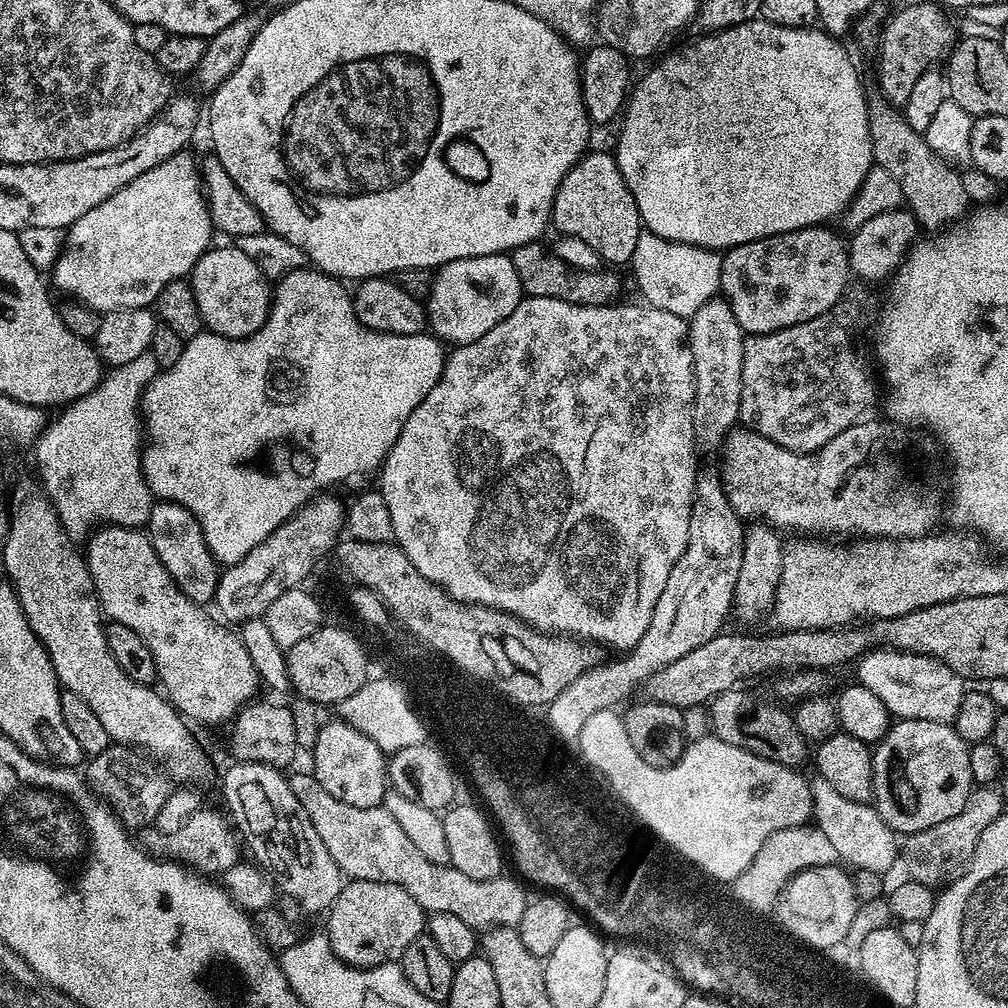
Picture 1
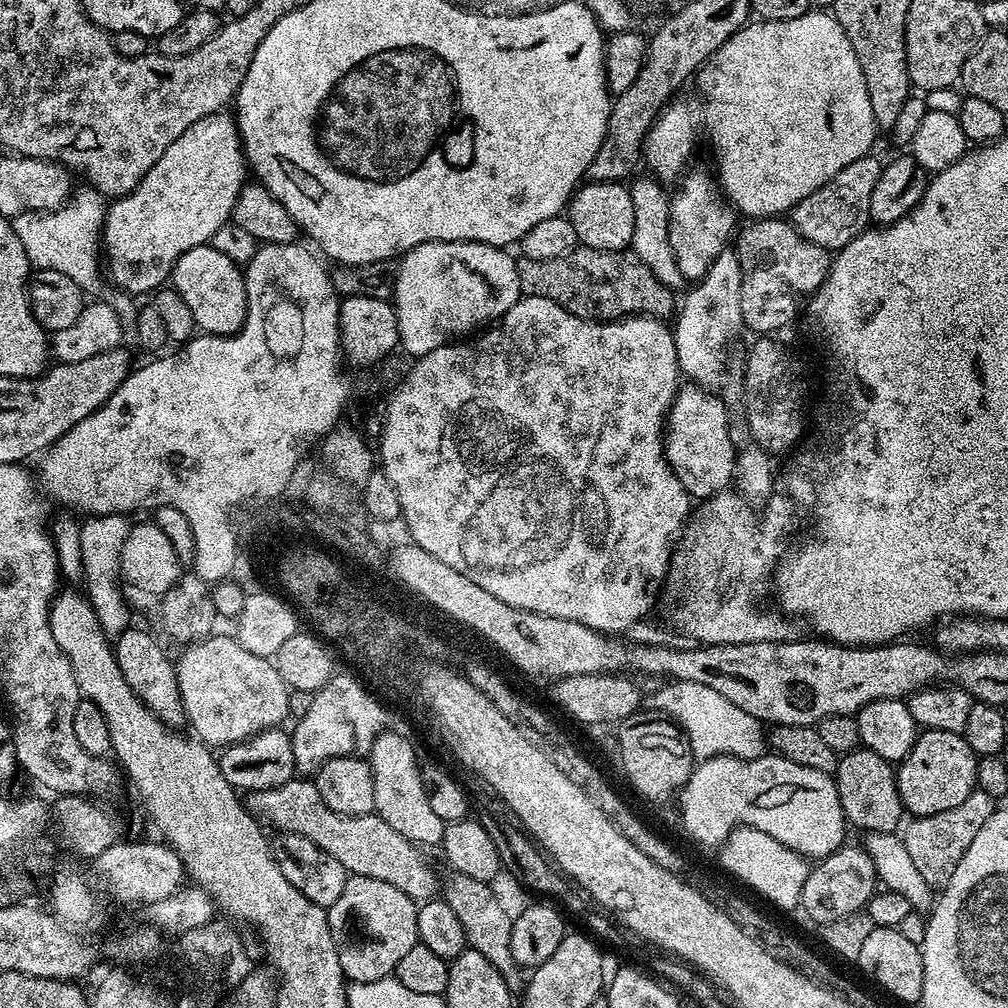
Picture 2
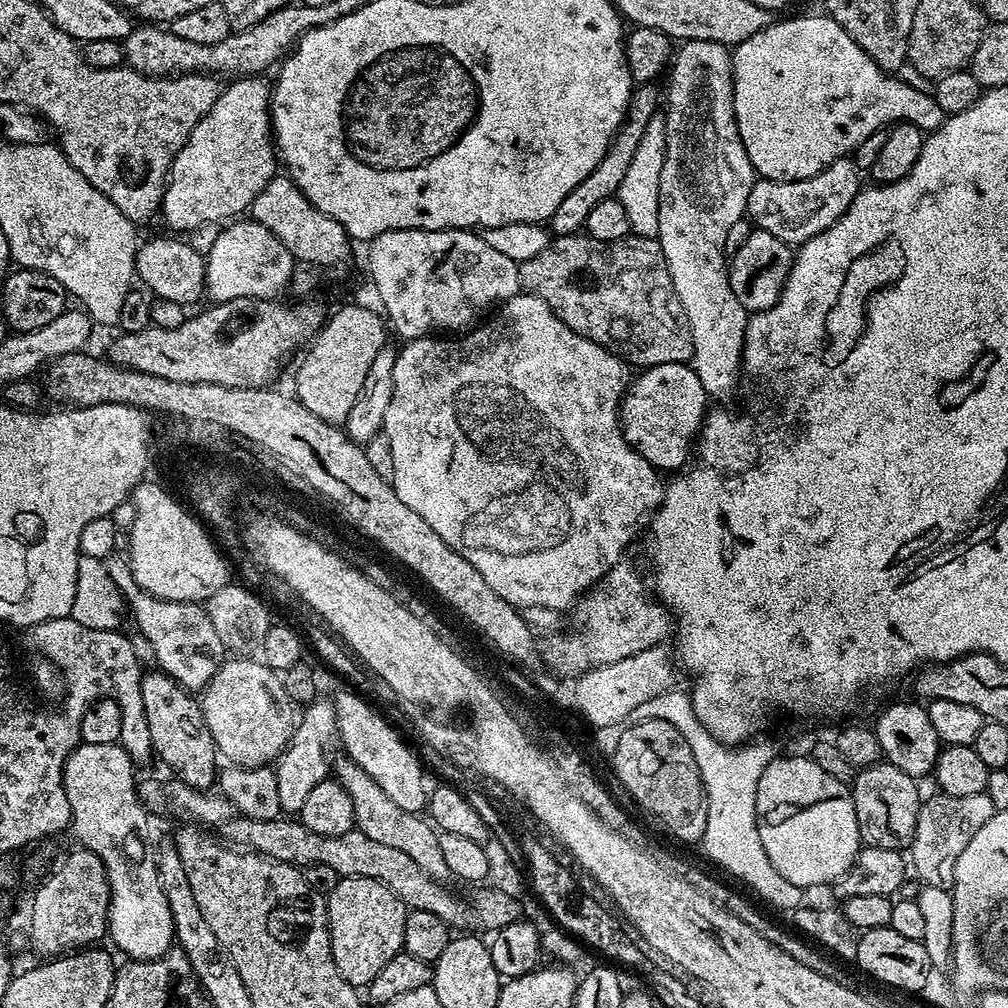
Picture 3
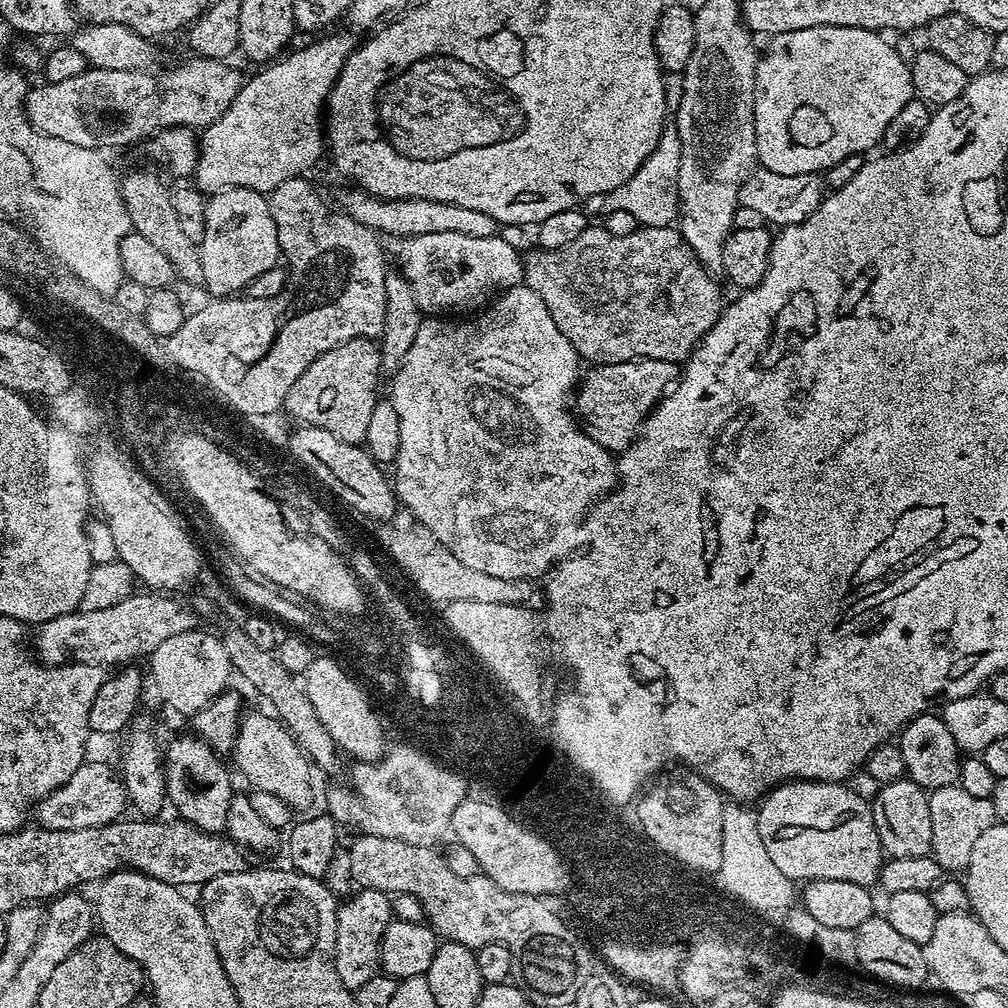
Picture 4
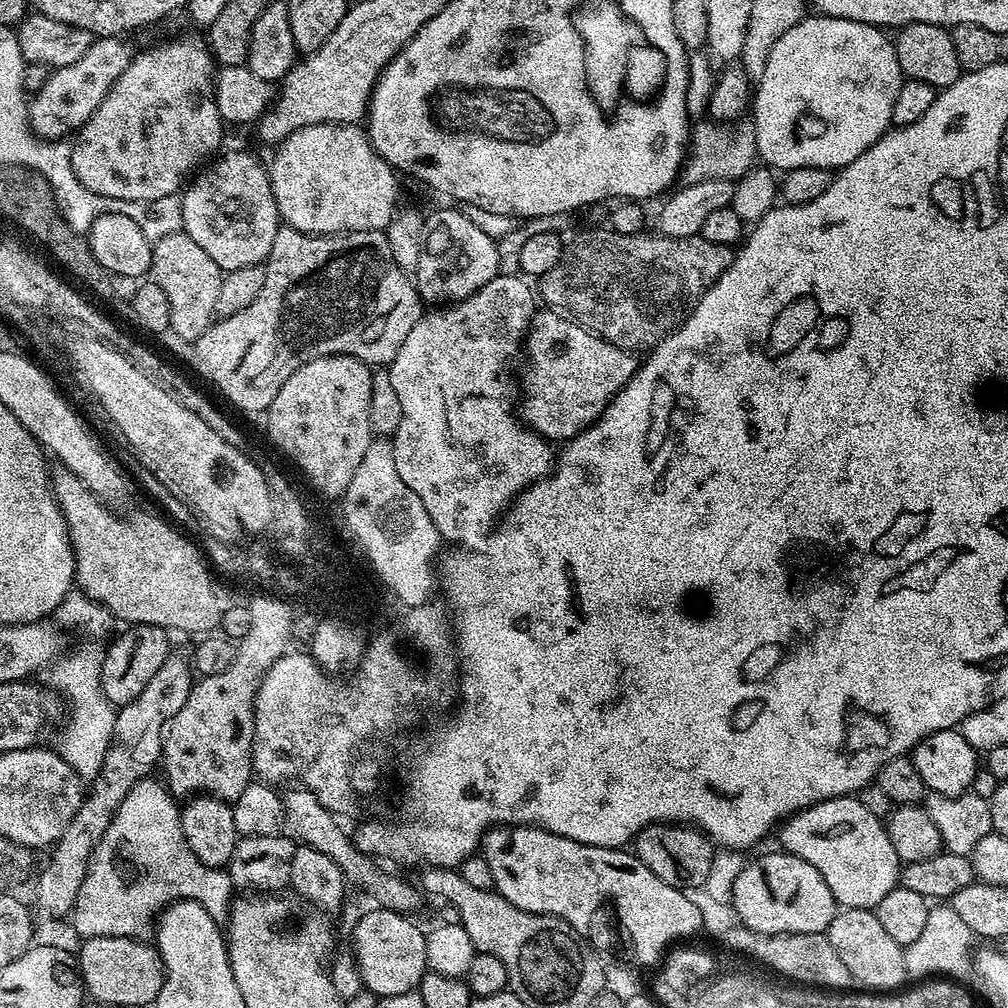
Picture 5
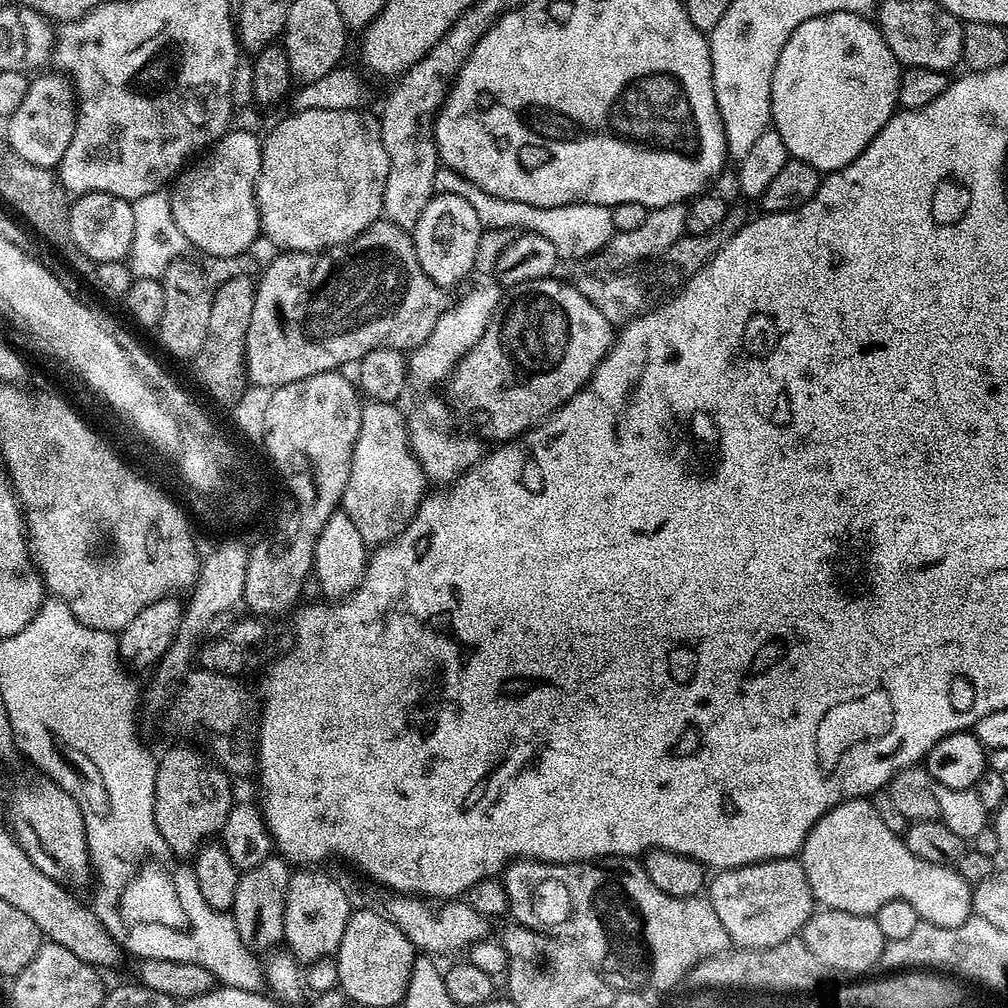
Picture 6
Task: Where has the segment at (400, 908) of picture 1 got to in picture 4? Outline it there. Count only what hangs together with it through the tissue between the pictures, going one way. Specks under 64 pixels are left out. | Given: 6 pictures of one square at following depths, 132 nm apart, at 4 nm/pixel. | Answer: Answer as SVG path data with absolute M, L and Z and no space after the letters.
M360 888L337 907L334 966L338 970L338 978L342 978L342 986L346 986L352 993L356 993L358 986L370 982L370 978L381 971L382 938L386 934L388 923L394 918L392 904L388 900L391 900L389 893L373 888Z

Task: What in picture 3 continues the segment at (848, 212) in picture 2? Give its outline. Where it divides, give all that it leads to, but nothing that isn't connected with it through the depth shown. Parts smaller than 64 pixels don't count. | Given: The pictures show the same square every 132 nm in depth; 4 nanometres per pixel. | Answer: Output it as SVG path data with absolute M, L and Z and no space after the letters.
M845 158L835 160L818 174L801 180L766 180L757 179L756 185L750 190L748 199L747 219L751 220L756 228L766 230L766 234L774 234L774 238L782 238L790 246L805 244L810 238L822 234L830 226L834 226L848 212L848 207L854 202L862 187L861 169L857 168L855 159Z

